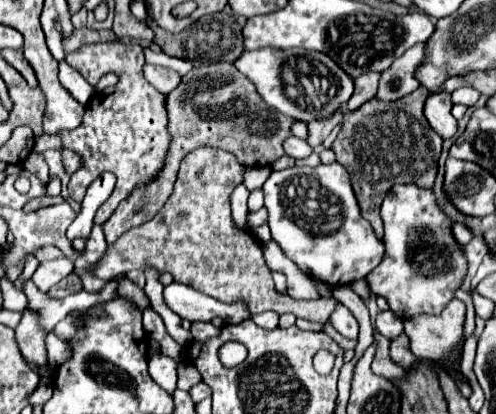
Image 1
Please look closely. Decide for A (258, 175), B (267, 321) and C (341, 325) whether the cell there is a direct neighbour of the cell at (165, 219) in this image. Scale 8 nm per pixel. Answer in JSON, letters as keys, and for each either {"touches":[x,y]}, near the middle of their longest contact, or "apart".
{"A":{"touches":[243,174]},"B":{"touches":[267,310]},"C":{"touches":[332,311]}}

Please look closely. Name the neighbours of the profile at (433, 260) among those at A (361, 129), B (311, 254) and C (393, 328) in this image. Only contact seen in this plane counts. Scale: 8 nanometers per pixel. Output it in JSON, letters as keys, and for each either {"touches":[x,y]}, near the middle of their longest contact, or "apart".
{"A":{"touches":[387,192]},"B":{"touches":[380,261]},"C":{"touches":[395,314]}}

